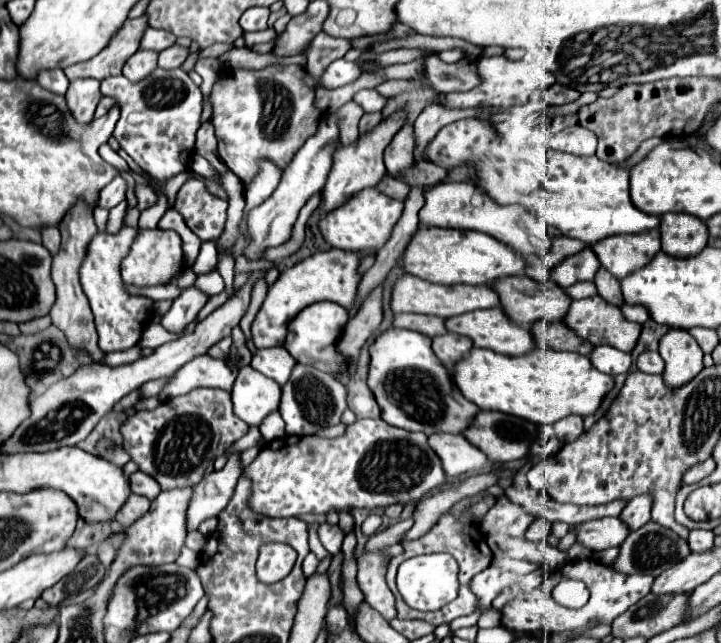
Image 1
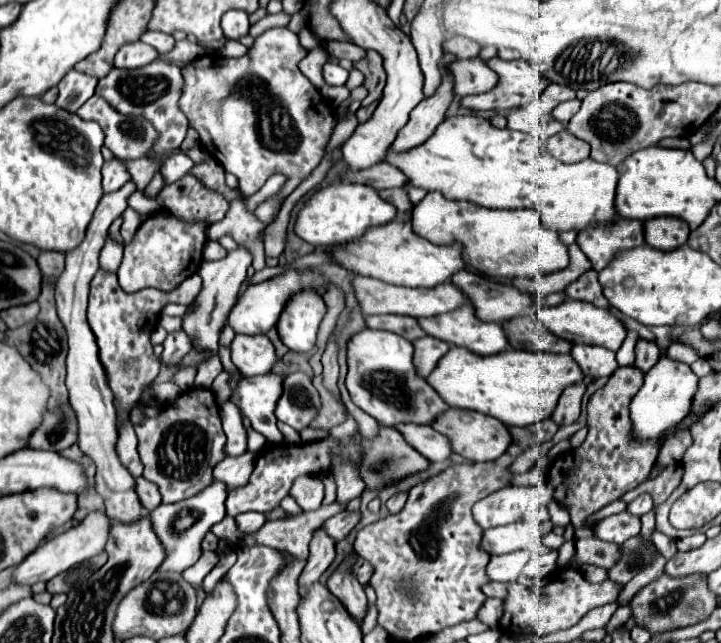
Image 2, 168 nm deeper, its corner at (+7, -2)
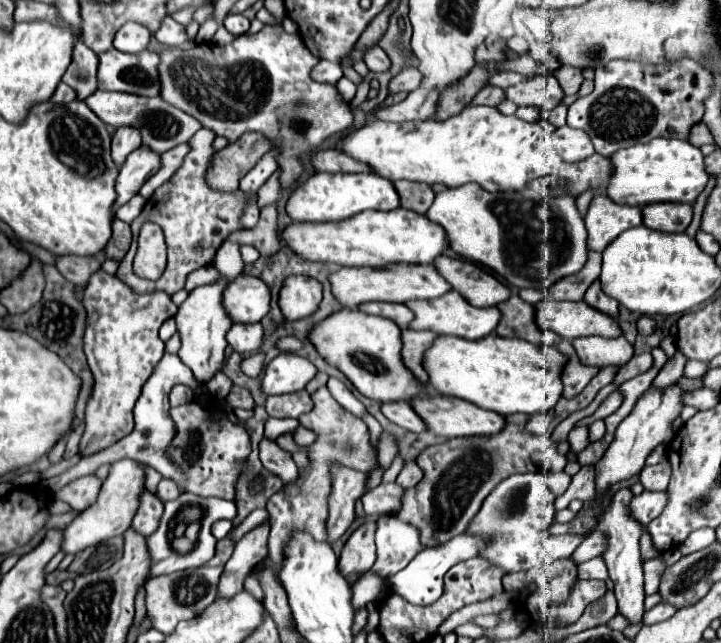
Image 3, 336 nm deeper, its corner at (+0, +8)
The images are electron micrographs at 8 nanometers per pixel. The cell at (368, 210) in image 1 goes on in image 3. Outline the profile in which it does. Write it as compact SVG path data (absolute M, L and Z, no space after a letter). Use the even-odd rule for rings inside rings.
M317 172L307 182L297 186L287 202L287 214L293 222L341 222L363 210L395 210L399 194L393 184L375 172L367 174L327 174Z

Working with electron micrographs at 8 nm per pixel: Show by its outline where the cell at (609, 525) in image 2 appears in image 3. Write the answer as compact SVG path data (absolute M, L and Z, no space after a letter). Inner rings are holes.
M643 492L635 496L629 504L631 516L641 524L647 526L653 518L657 518L667 504L667 492Z

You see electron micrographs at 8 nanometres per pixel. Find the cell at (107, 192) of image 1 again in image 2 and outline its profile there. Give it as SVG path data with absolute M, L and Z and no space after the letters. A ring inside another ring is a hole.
M112 158L104 164L102 168L102 186L104 186L104 192L114 192L116 188L124 186L128 180L130 180L130 174L124 166L124 162L120 158Z

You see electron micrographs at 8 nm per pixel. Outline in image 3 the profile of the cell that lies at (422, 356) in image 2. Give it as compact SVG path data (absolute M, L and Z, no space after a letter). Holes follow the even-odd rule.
M403 330L401 332L403 338L403 360L407 362L407 368L423 382L429 382L429 376L423 368L423 358L425 352L431 348L431 344L435 342L437 334L435 332L415 332L415 330Z

